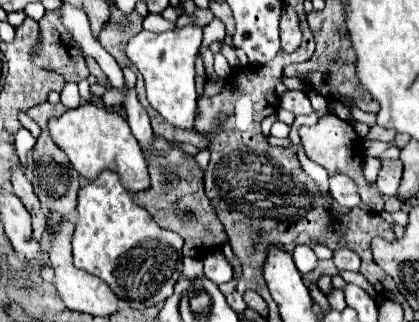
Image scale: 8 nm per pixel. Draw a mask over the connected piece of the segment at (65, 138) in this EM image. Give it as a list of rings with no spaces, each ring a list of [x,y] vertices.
[[[93,104],[67,110],[63,116],[49,120],[49,132],[55,144],[69,156],[73,168],[87,180],[95,180],[103,170],[113,170],[121,176],[123,186],[129,192],[141,192],[149,188],[149,170],[145,156],[129,132],[129,124],[115,112],[107,112]]]

